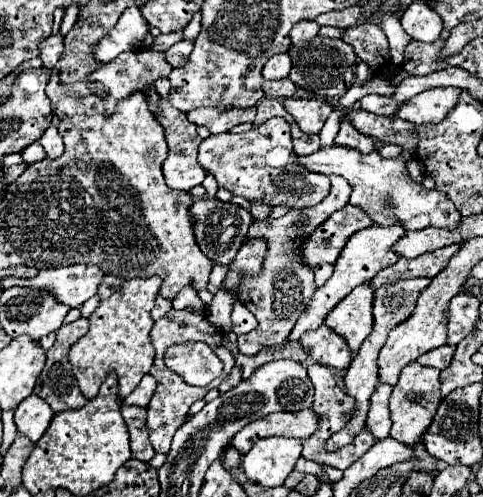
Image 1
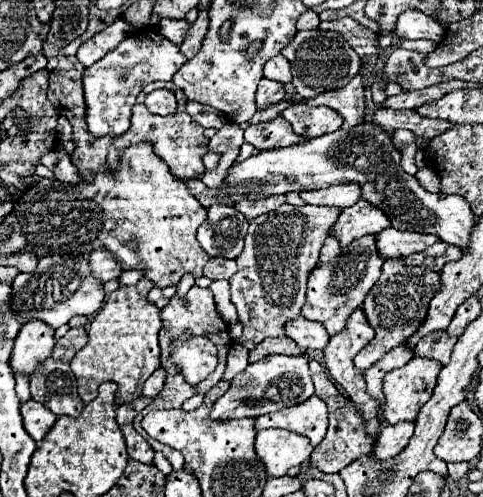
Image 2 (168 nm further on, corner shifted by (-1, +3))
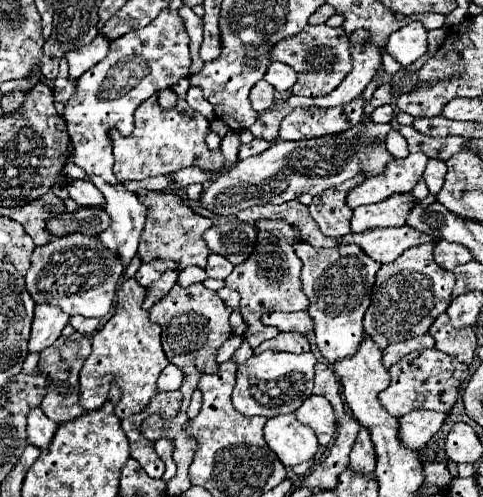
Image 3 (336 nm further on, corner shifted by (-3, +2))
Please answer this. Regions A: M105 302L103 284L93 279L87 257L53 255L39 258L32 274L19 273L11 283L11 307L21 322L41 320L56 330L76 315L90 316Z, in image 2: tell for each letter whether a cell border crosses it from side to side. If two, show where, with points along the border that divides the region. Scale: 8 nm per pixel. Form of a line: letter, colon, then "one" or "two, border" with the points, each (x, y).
A: one

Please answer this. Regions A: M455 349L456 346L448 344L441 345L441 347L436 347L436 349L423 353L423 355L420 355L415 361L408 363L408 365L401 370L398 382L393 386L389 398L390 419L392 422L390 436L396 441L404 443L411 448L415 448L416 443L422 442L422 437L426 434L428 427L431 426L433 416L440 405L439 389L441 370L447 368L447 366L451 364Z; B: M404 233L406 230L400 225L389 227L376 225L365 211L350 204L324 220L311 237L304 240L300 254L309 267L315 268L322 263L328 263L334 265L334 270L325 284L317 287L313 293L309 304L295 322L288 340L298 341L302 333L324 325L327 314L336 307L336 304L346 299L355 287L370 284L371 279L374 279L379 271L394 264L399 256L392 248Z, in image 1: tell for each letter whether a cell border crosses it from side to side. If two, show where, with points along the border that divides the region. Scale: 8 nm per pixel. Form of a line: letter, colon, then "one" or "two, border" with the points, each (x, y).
A: two, border (416, 359), (420, 364), (432, 366), (440, 370)
B: two, border (375, 225), (366, 226), (355, 232), (344, 244), (334, 264)

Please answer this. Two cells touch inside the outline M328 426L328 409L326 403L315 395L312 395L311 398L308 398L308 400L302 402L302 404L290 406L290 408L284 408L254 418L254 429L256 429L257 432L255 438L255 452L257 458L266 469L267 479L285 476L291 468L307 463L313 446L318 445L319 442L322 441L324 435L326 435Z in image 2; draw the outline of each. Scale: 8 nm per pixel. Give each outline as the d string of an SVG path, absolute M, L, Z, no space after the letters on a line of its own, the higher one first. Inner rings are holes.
M315 395L302 404L254 418L256 432L266 429L289 430L306 436L313 446L322 441L328 426L326 403Z
M266 429L257 432L255 452L266 469L267 479L285 476L291 468L307 463L313 444L303 434Z

